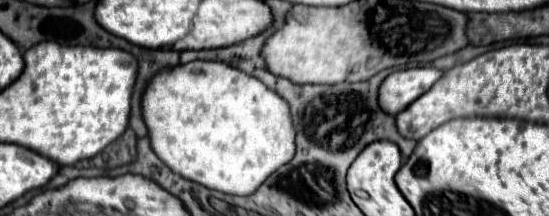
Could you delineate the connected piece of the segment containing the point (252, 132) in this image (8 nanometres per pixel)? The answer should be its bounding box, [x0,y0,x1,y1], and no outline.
[143,62,295,196]

